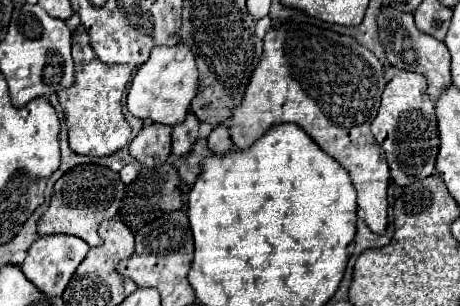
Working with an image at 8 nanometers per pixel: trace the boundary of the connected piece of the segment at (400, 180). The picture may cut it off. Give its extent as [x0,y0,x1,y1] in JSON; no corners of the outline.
[371,70,439,186]

